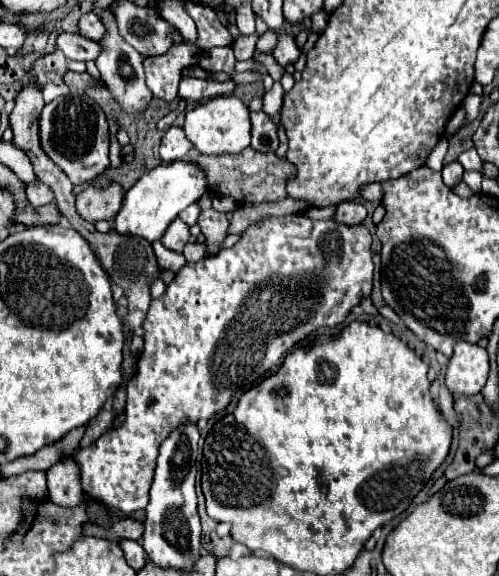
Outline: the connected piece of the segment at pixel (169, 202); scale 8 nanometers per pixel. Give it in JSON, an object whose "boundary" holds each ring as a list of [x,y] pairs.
{"boundary":[[[173,162],[161,164],[151,172],[145,172],[123,198],[123,206],[115,216],[115,230],[127,236],[139,236],[149,242],[161,240],[167,226],[175,220],[175,216],[185,210],[189,204],[197,202],[207,190],[205,174],[191,162]]]}

